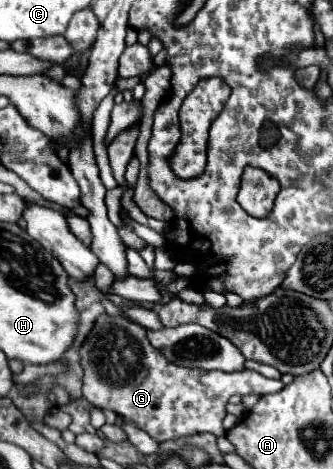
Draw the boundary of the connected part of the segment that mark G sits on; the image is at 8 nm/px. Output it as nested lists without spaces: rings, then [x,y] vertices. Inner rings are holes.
[[[102,313],[86,341],[80,345],[80,365],[84,369],[82,377],[82,395],[84,399],[98,407],[98,409],[110,409],[116,415],[120,415],[126,421],[132,421],[138,429],[146,431],[152,439],[156,441],[170,441],[170,439],[180,439],[180,437],[190,437],[196,433],[214,433],[222,435],[222,419],[226,415],[224,405],[232,395],[268,395],[276,393],[284,387],[282,381],[266,379],[258,375],[256,371],[234,371],[234,373],[224,373],[224,371],[198,371],[198,369],[188,369],[170,363],[158,349],[154,349],[146,337],[146,329],[126,317],[112,317],[108,313]]]

